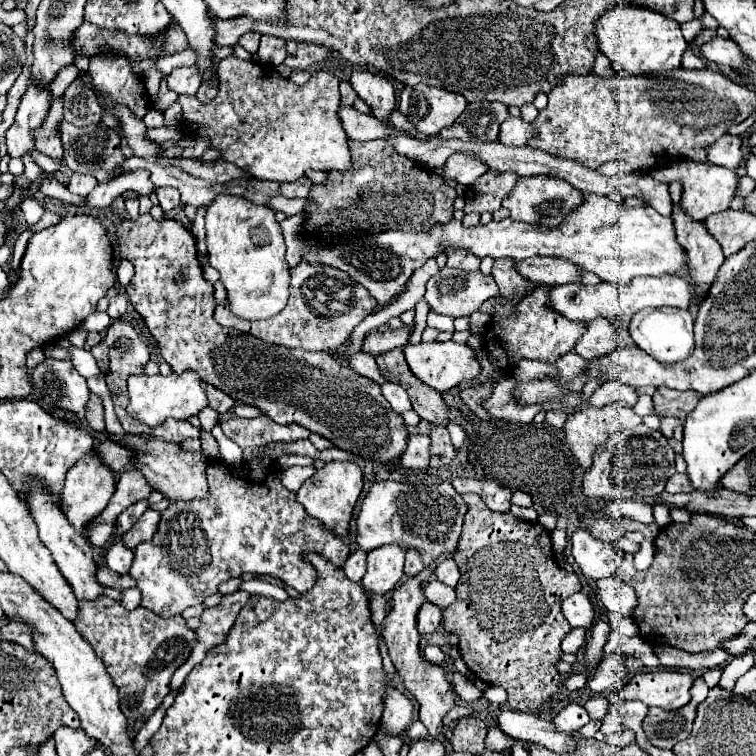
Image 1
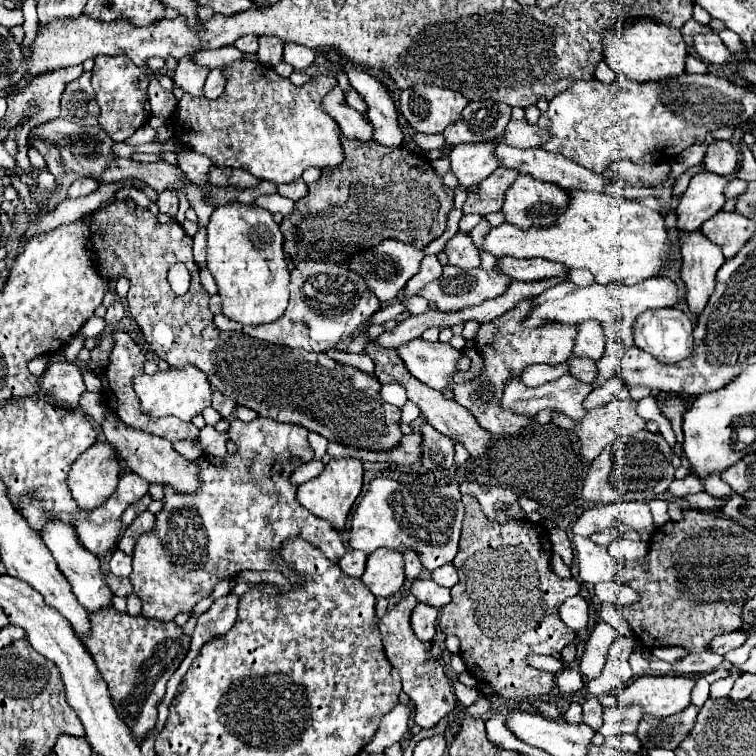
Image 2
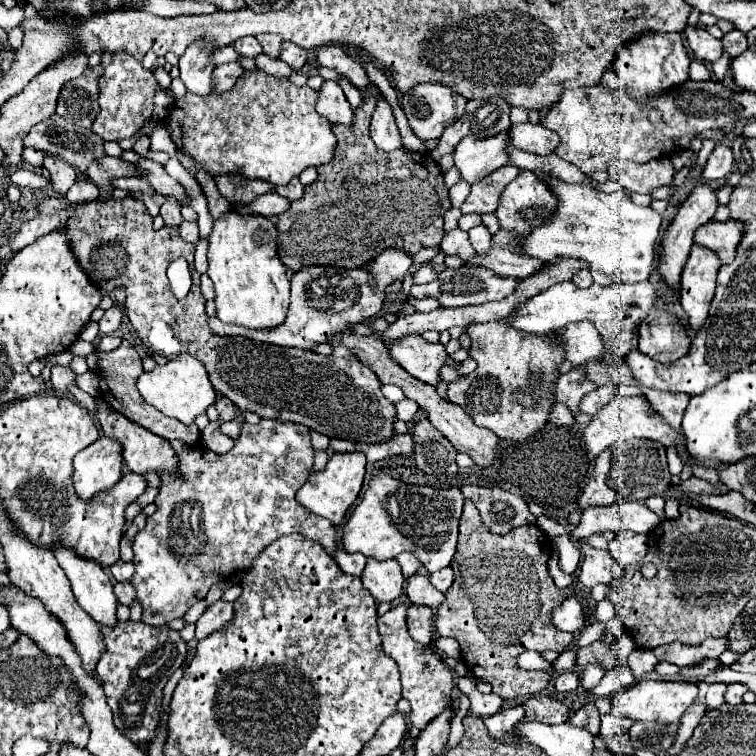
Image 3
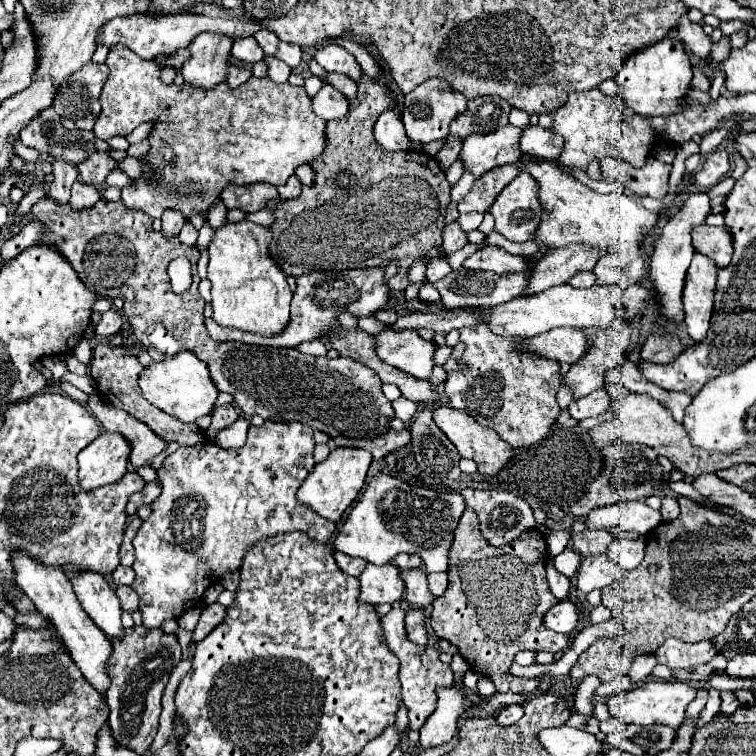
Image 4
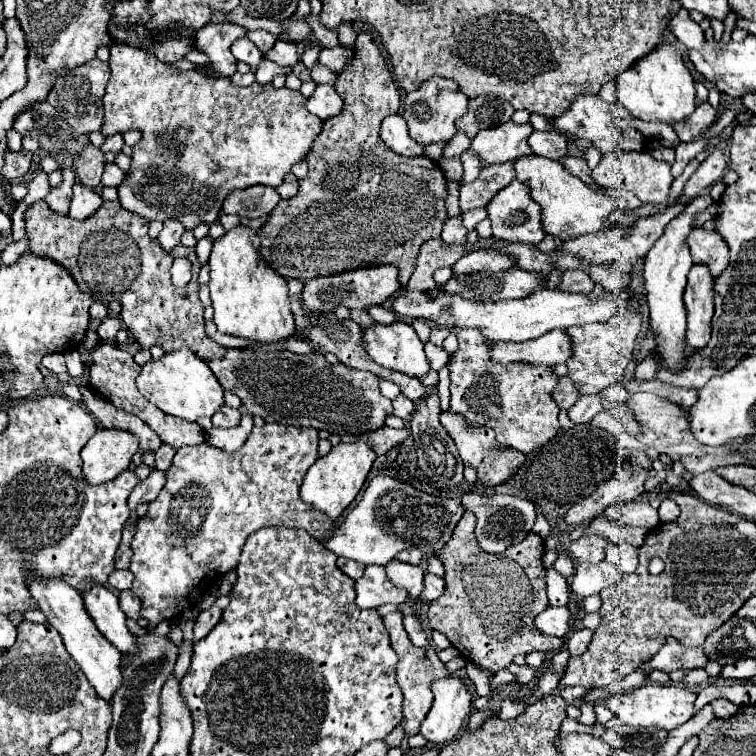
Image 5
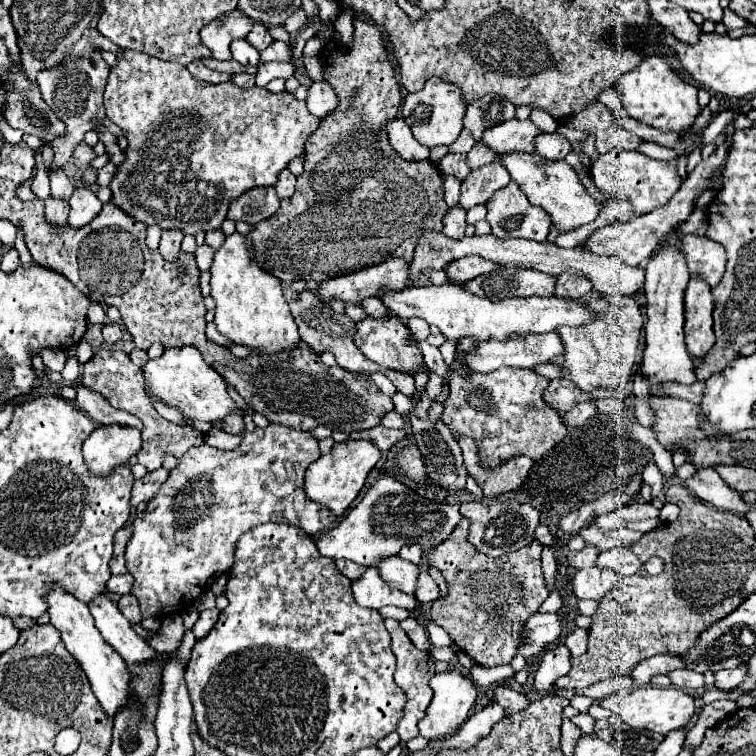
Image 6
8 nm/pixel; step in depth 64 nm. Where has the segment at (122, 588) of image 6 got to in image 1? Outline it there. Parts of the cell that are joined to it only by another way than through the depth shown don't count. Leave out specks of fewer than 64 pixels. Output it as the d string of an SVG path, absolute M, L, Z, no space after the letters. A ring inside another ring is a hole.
M122 542L114 544L108 554L106 554L106 564L110 570L114 570L116 574L128 574L130 572L130 566L132 566L132 558L134 558L134 552L124 548Z

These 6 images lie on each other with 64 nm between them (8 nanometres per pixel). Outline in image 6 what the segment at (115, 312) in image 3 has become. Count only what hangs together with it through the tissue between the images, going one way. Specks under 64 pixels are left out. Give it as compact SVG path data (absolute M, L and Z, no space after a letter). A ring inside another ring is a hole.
M108 322L108 324L104 324L102 334L104 334L104 342L106 342L106 344L116 344L116 342L122 338L120 324L116 324L116 322Z

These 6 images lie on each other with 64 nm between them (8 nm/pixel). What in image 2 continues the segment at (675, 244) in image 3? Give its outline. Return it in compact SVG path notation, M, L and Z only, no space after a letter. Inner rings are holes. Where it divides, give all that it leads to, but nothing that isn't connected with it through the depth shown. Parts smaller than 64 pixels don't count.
M700 172L690 180L688 190L684 192L676 214L676 232L686 234L698 230L710 216L718 214L724 206L724 188L728 178L712 176L712 172Z

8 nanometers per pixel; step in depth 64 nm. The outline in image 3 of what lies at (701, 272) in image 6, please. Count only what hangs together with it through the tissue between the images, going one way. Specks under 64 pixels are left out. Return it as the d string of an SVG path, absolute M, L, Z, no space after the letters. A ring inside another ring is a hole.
M736 220L708 222L694 232L694 242L716 252L722 264L732 264L736 244L740 242L740 232L744 232L744 224L736 224Z

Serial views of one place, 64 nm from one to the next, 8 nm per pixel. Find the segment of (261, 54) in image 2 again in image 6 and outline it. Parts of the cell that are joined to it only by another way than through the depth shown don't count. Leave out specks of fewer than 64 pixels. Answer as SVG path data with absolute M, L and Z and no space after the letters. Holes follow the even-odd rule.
M254 24L254 28L248 32L246 40L248 40L256 50L264 50L264 48L268 48L268 44L274 42L274 38L270 36L270 32L268 32L268 28L266 28L264 24Z

